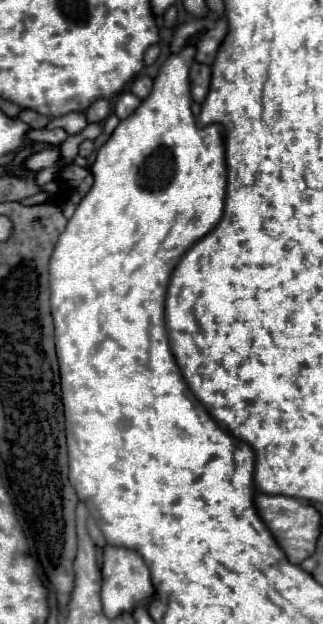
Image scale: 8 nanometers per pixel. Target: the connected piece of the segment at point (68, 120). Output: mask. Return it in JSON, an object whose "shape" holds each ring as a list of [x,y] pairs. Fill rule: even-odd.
{"shape":[[[71,112],[71,114],[65,114],[61,118],[51,120],[51,124],[47,128],[63,128],[67,134],[79,134],[87,124],[89,122],[87,122],[85,112]]]}

